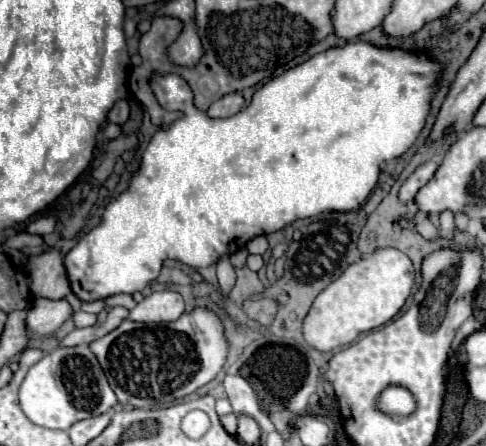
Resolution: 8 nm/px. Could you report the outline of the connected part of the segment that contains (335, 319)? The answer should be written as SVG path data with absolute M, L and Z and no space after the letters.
M377 248L369 258L361 258L351 264L343 276L331 282L313 302L309 314L303 320L303 336L307 344L319 352L329 352L339 346L351 344L361 332L389 322L405 304L417 282L413 274L413 262L397 248Z

